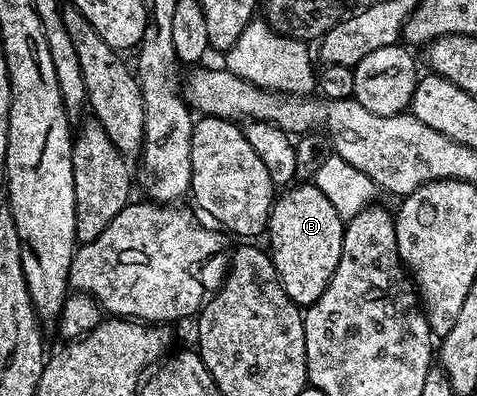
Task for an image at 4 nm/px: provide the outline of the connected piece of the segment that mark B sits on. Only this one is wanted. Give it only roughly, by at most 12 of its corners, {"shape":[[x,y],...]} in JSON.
{"shape":[[313,183],[270,208],[278,282],[309,307],[340,263],[344,219]]}

